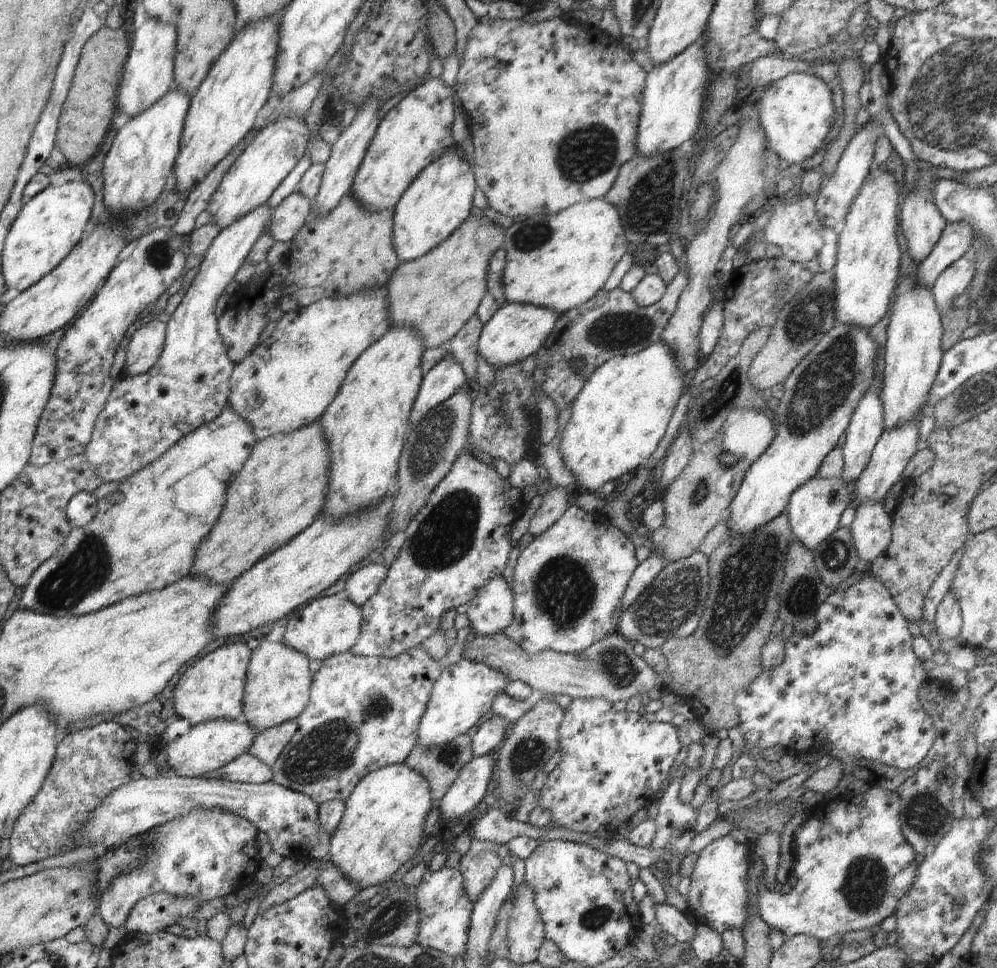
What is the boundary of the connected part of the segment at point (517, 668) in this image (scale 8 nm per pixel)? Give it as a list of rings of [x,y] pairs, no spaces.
[[[614,632],[580,652],[559,653],[544,649],[532,654],[520,648],[504,633],[485,637],[471,634],[466,640],[461,658],[484,663],[505,674],[509,681],[522,681],[533,690],[540,690],[544,696],[568,694],[571,699],[598,697],[614,704],[618,700],[628,701],[642,695],[661,681],[652,667],[634,653],[633,645],[618,632]]]

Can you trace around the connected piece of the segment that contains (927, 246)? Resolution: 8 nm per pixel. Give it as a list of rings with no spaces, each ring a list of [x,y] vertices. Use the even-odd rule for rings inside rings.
[[[920,171],[916,190],[905,196],[905,202],[902,208],[899,209],[900,228],[902,228],[902,234],[906,237],[906,242],[908,242],[908,254],[910,254],[915,264],[922,262],[933,251],[940,238],[942,229],[948,222],[936,208],[931,195],[933,184],[937,180],[933,174],[930,175]]]

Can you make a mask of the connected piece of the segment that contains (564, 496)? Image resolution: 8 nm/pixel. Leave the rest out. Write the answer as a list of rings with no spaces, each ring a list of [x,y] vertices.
[[[554,487],[544,495],[540,507],[532,516],[528,532],[537,537],[544,534],[564,514],[568,506],[570,490]]]

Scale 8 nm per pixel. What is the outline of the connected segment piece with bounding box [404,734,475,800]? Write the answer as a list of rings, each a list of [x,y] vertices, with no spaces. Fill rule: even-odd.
[[[464,734],[435,747],[424,748],[416,744],[404,763],[429,782],[431,797],[440,800],[458,778],[463,766],[474,757],[471,738]]]

